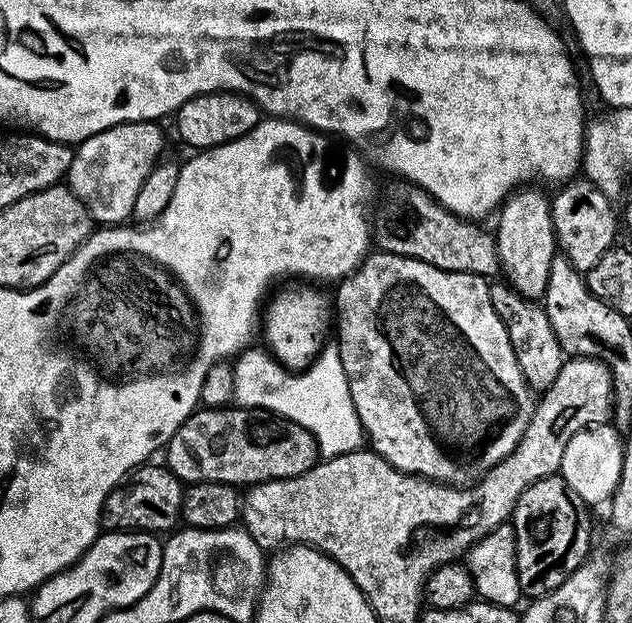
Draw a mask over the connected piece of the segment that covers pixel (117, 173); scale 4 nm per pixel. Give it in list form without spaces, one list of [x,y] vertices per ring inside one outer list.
[[[156,121],[128,122],[107,128],[76,147],[67,175],[67,185],[97,224],[125,224],[130,221],[135,196],[143,180],[162,161],[165,134]]]

